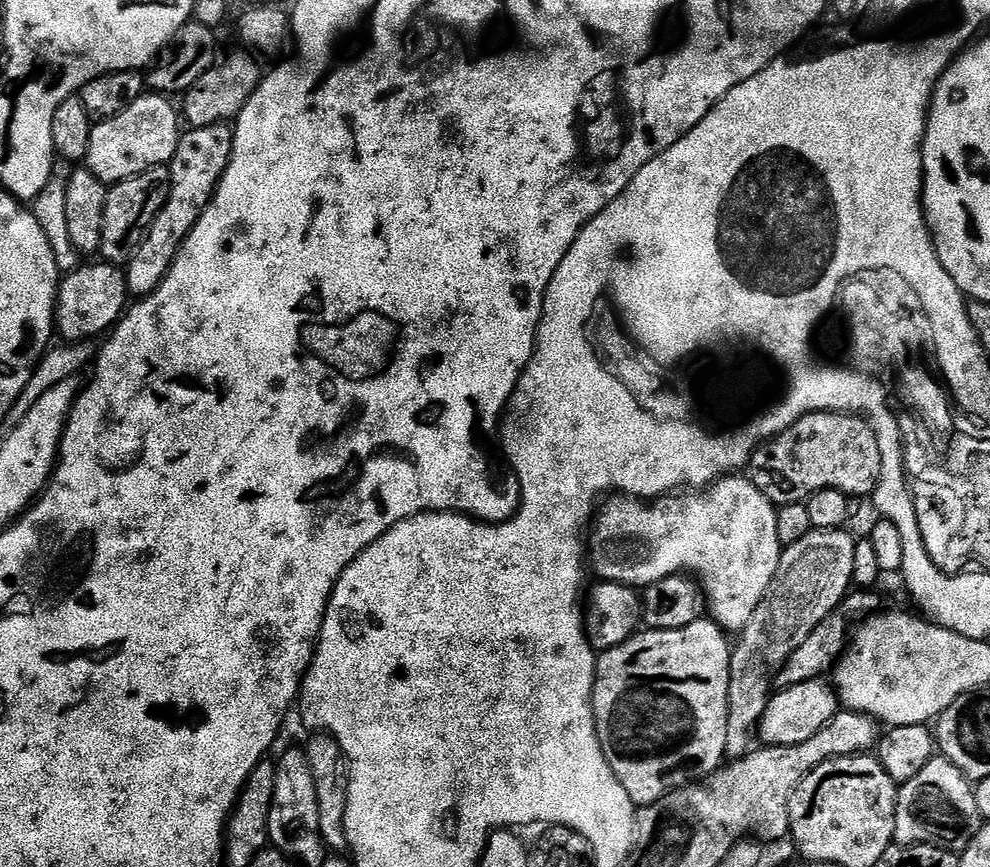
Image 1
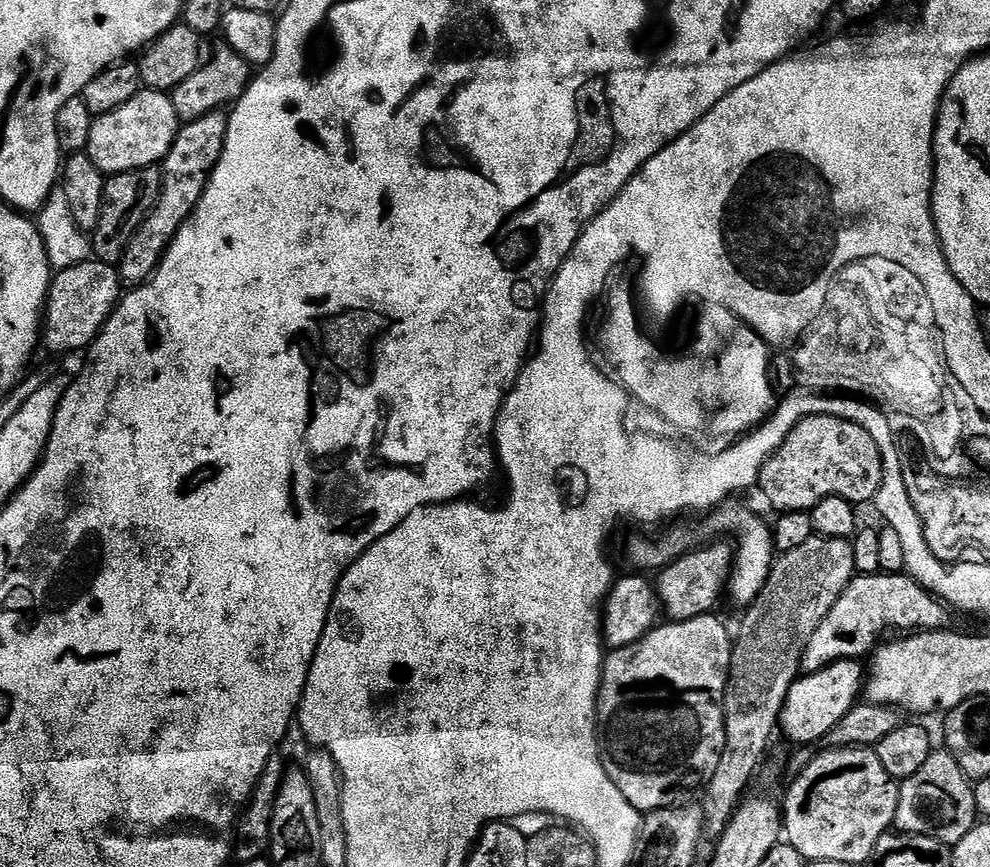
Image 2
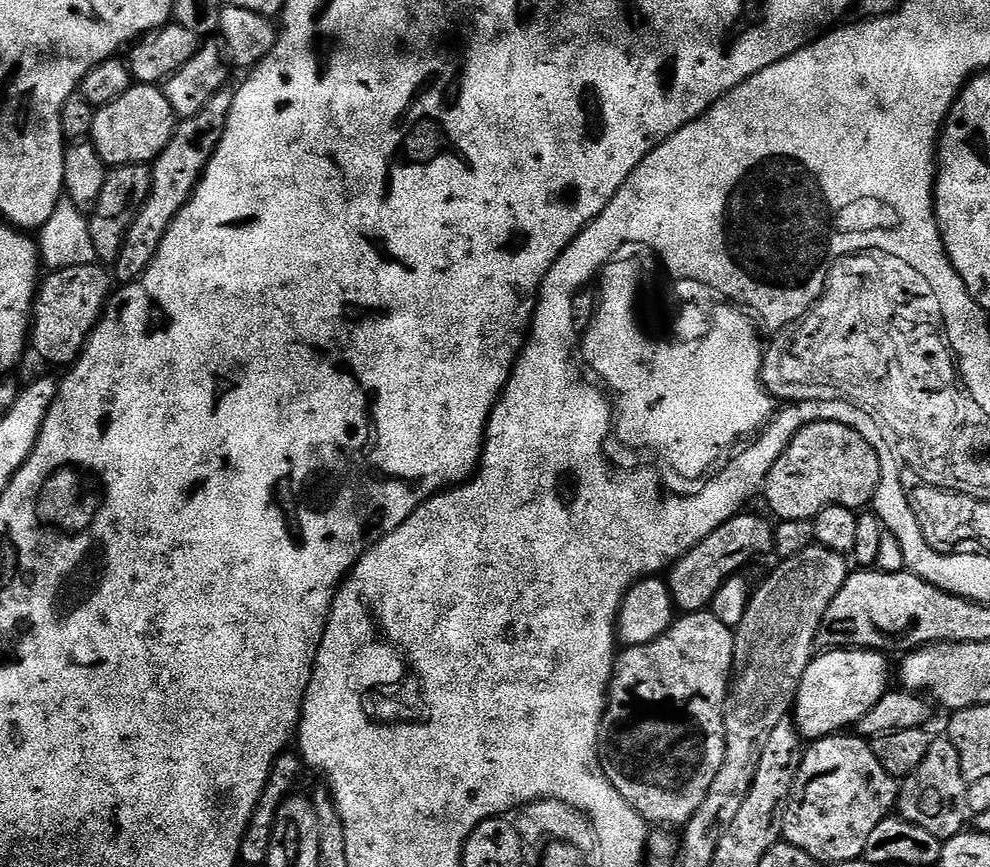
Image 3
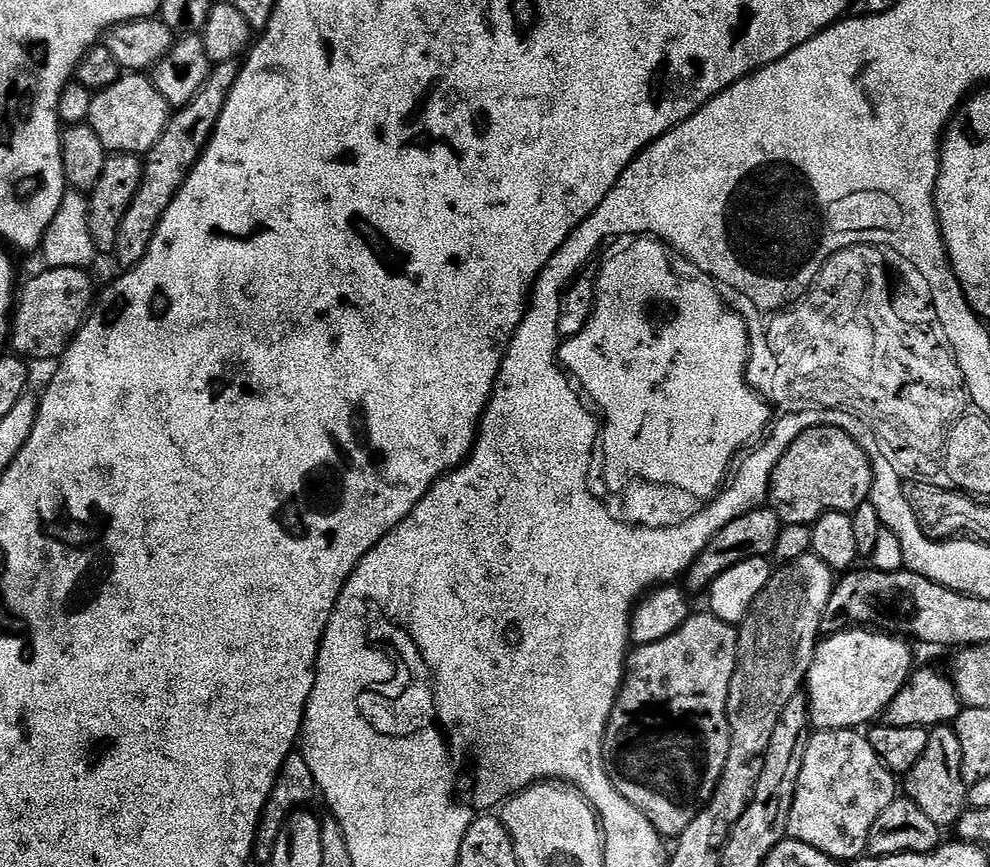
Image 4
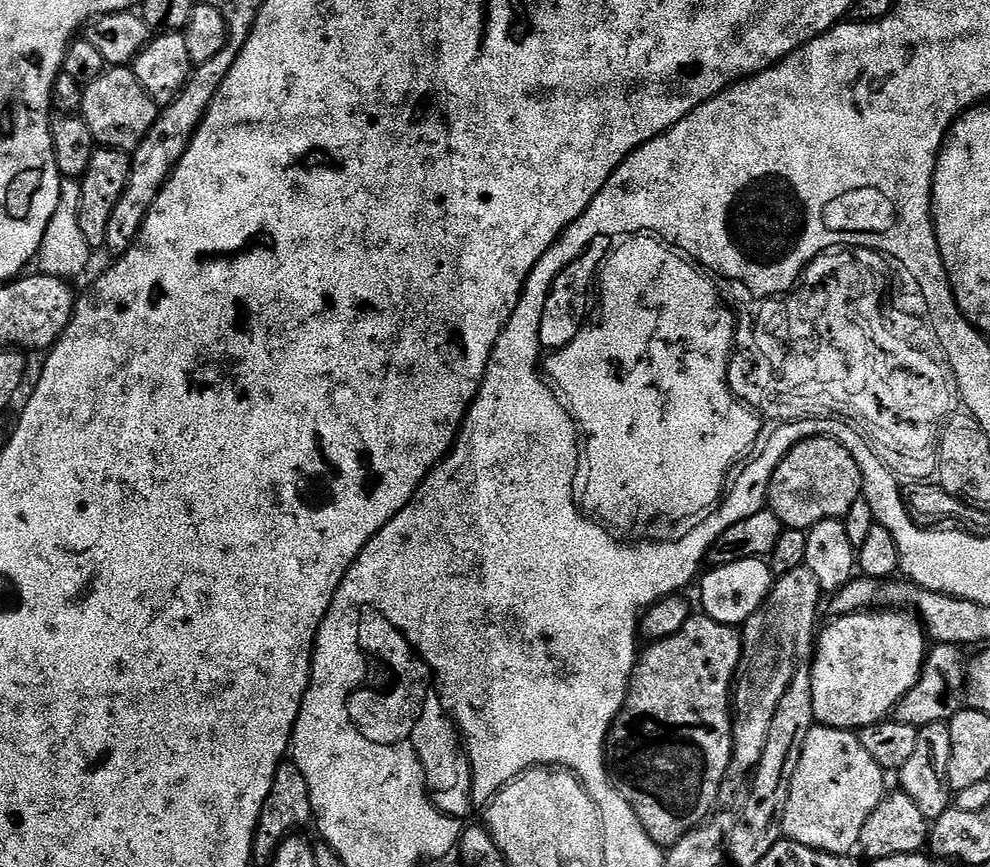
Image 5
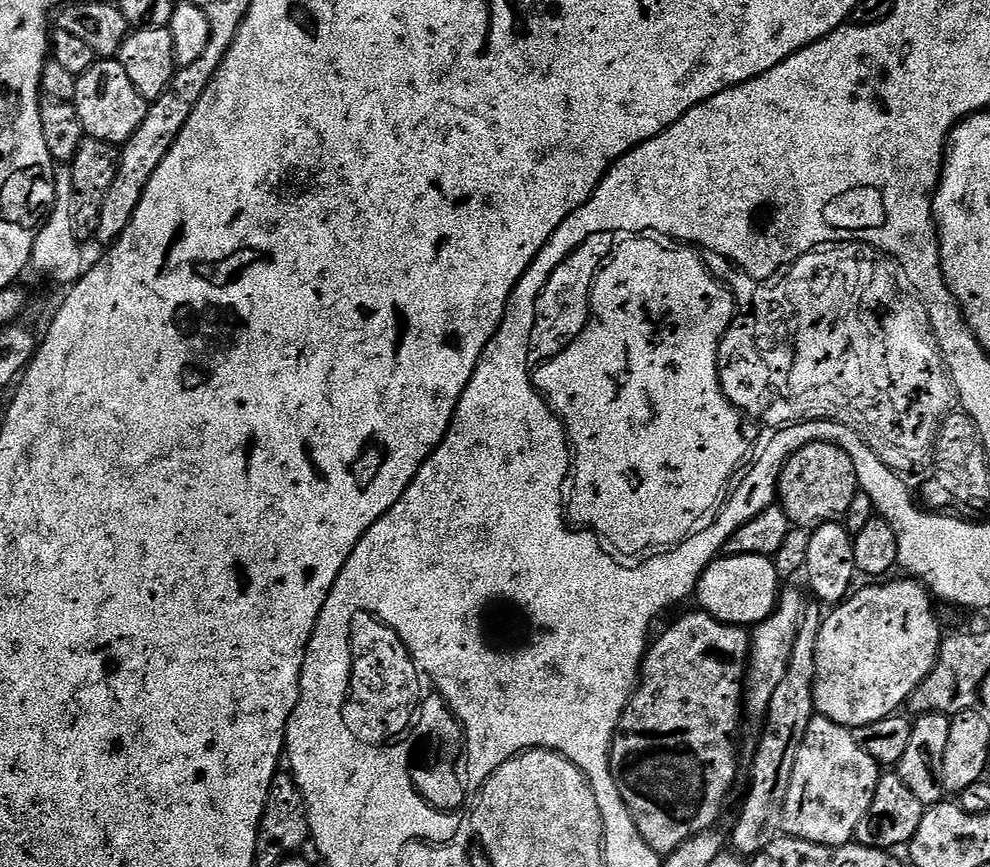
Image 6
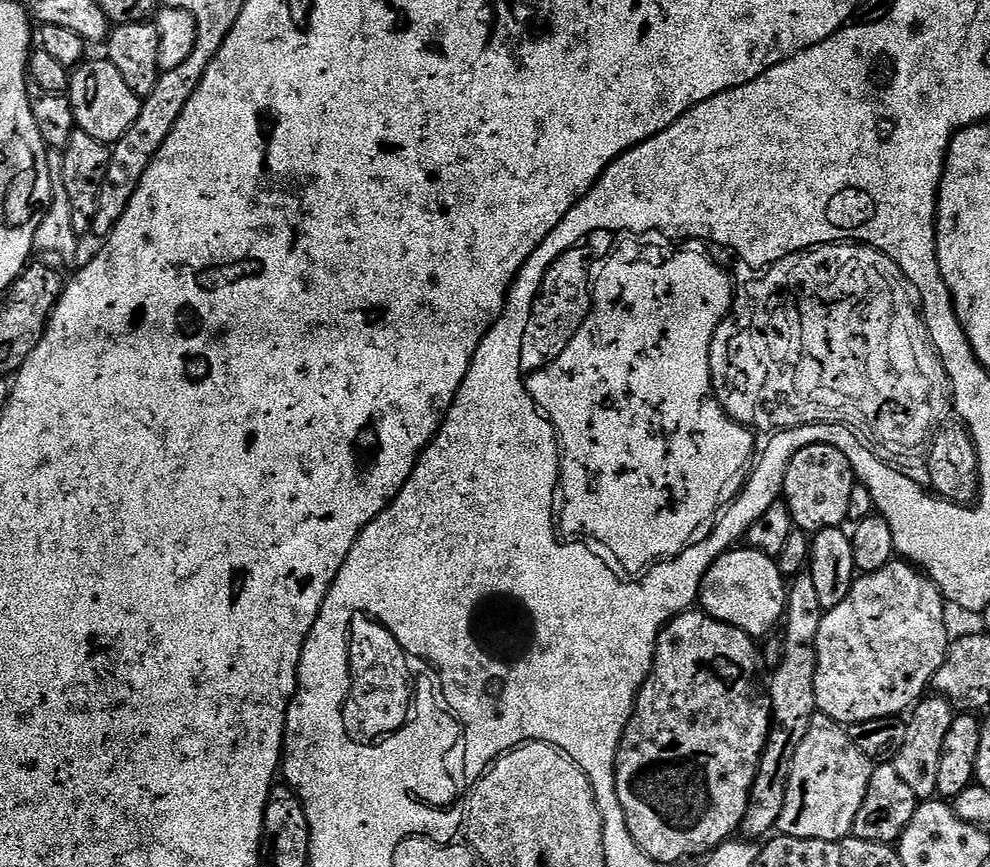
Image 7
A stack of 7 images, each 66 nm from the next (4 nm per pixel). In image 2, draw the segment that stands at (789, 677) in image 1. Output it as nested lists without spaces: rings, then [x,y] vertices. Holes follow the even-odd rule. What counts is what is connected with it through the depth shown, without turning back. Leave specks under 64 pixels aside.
[[[907,574],[855,575],[842,590],[838,602],[830,606],[830,614],[822,618],[822,626],[814,630],[814,638],[806,642],[800,670],[809,676],[834,662],[871,657],[878,645],[893,628],[896,634],[938,632],[949,627],[953,613],[944,601],[927,592],[917,580]]]

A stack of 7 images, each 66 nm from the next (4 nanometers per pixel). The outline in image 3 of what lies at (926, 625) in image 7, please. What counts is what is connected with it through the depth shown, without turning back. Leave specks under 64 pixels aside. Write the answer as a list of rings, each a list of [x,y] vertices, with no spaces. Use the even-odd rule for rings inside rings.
[[[839,648],[833,652],[824,650],[813,655],[812,663],[802,674],[794,701],[794,723],[805,741],[821,740],[851,729],[848,728],[851,724],[852,727],[859,725],[860,719],[889,691],[888,660],[884,656],[887,655],[883,651],[862,648]]]

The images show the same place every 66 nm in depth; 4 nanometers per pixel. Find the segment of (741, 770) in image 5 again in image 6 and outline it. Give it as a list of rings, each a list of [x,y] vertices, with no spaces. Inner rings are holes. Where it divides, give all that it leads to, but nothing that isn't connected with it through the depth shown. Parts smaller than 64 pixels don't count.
[[[781,591],[776,608],[761,624],[750,632],[750,651],[748,654],[748,675],[744,681],[743,711],[756,722],[763,721],[770,710],[770,701],[781,684],[790,666],[790,652],[794,650],[794,638],[798,638],[798,626],[804,617],[806,599],[800,592]]]

